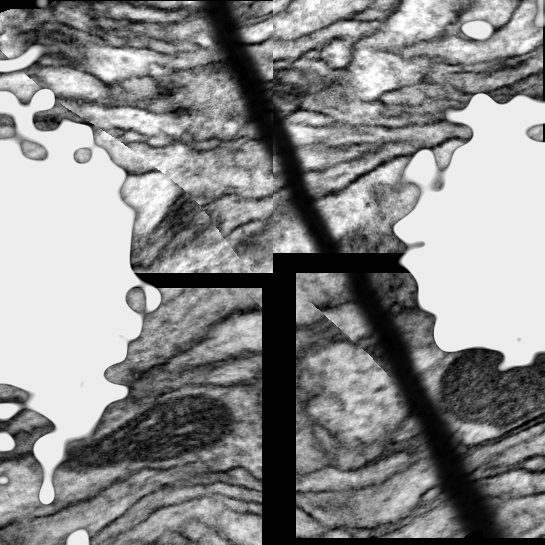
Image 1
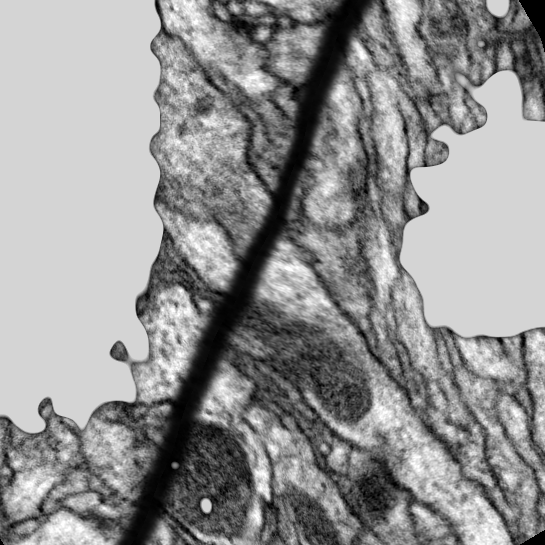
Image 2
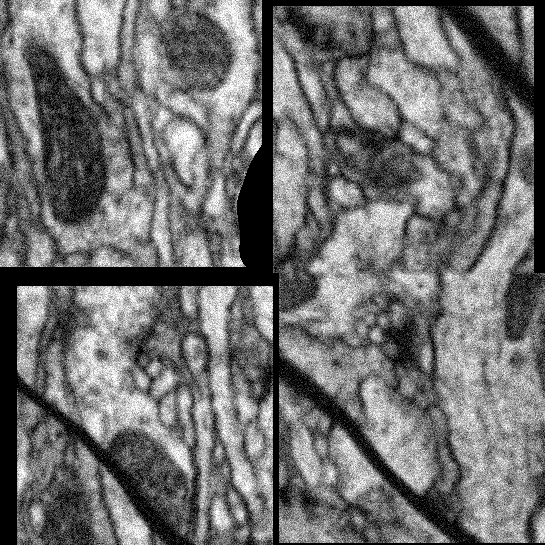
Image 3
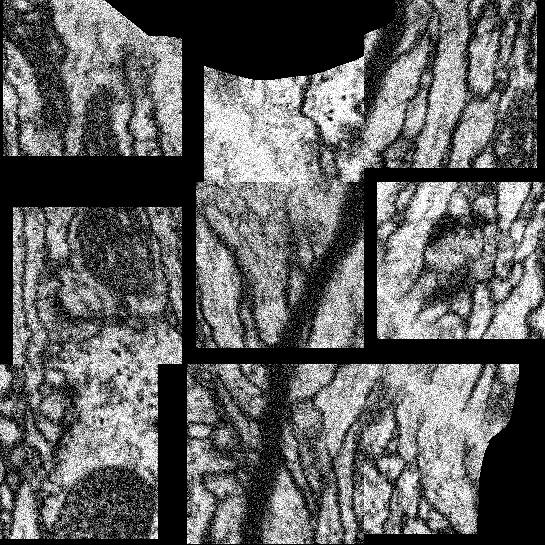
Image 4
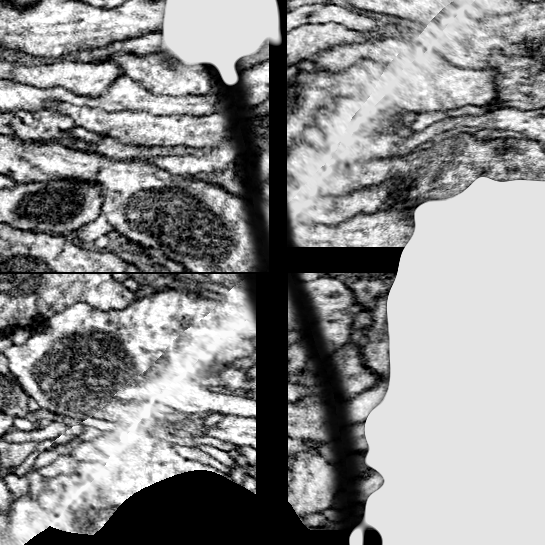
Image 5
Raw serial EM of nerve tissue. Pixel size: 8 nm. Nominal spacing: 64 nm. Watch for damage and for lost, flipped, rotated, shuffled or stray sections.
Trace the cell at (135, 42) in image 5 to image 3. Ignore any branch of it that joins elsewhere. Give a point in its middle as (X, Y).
(347, 193)

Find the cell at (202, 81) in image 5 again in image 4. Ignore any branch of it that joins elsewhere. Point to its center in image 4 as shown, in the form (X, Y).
(368, 496)

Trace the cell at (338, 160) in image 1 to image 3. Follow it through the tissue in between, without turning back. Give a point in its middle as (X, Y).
(455, 108)

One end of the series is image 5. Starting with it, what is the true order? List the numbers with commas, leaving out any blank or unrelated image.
5, 2, 4, 1, 3

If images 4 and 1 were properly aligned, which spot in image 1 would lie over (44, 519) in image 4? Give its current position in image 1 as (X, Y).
(489, 437)

